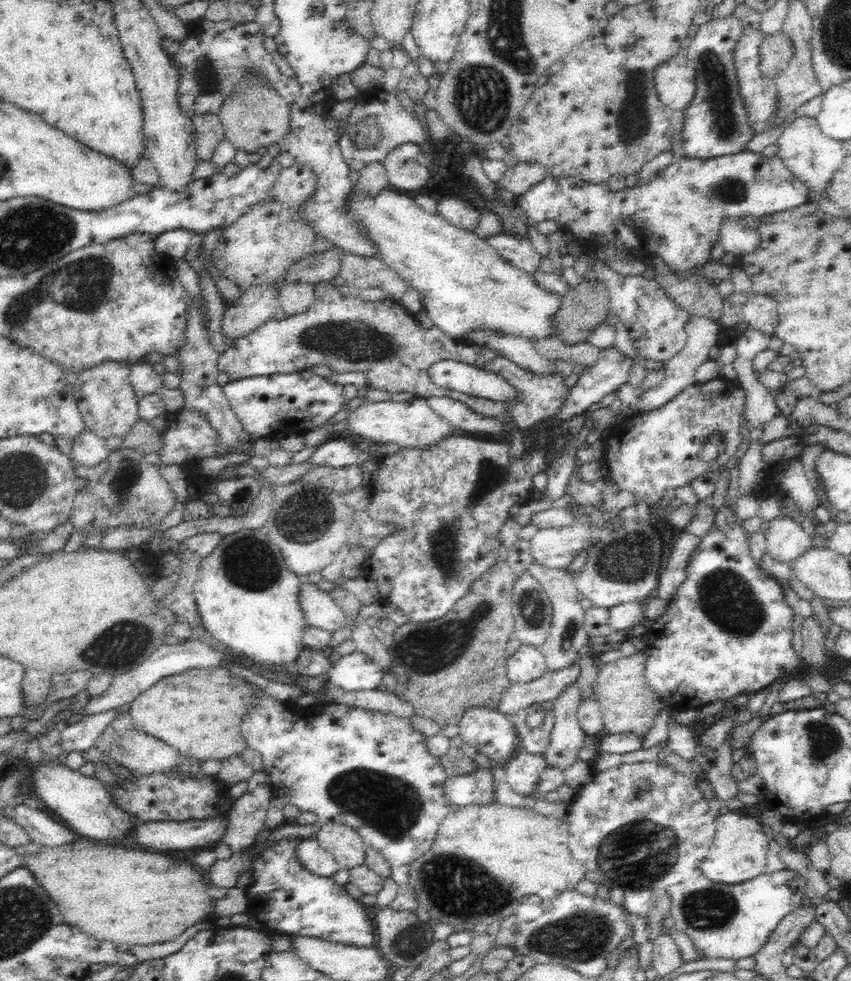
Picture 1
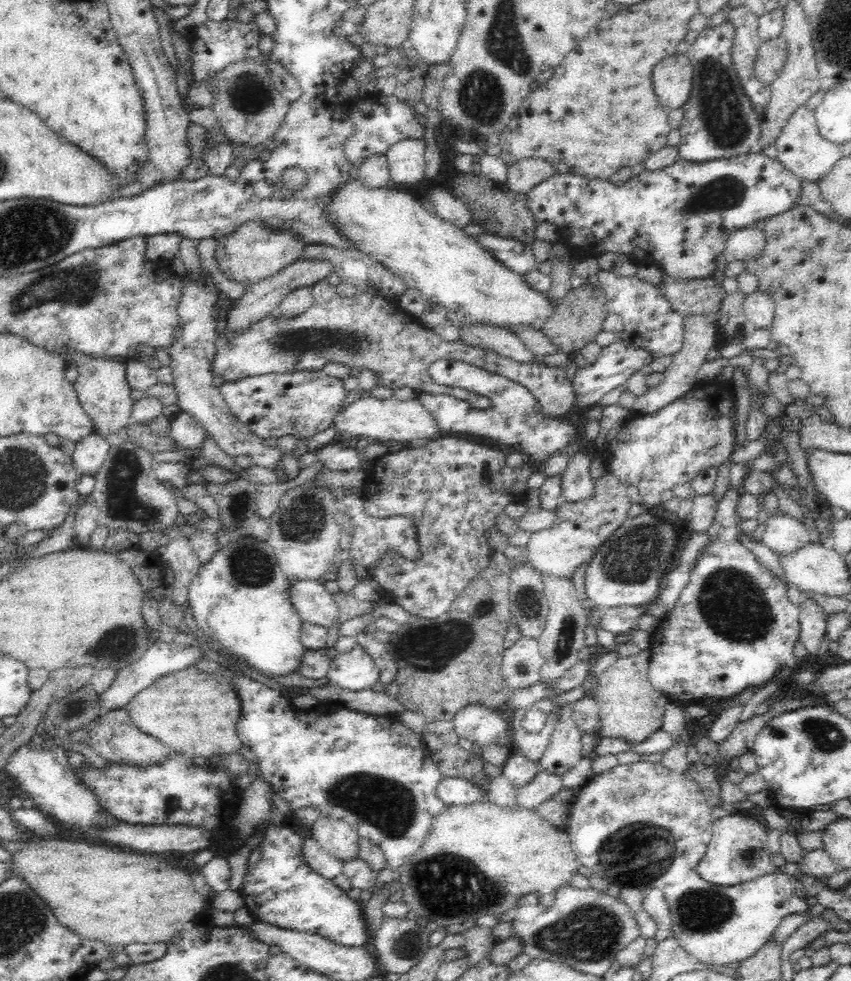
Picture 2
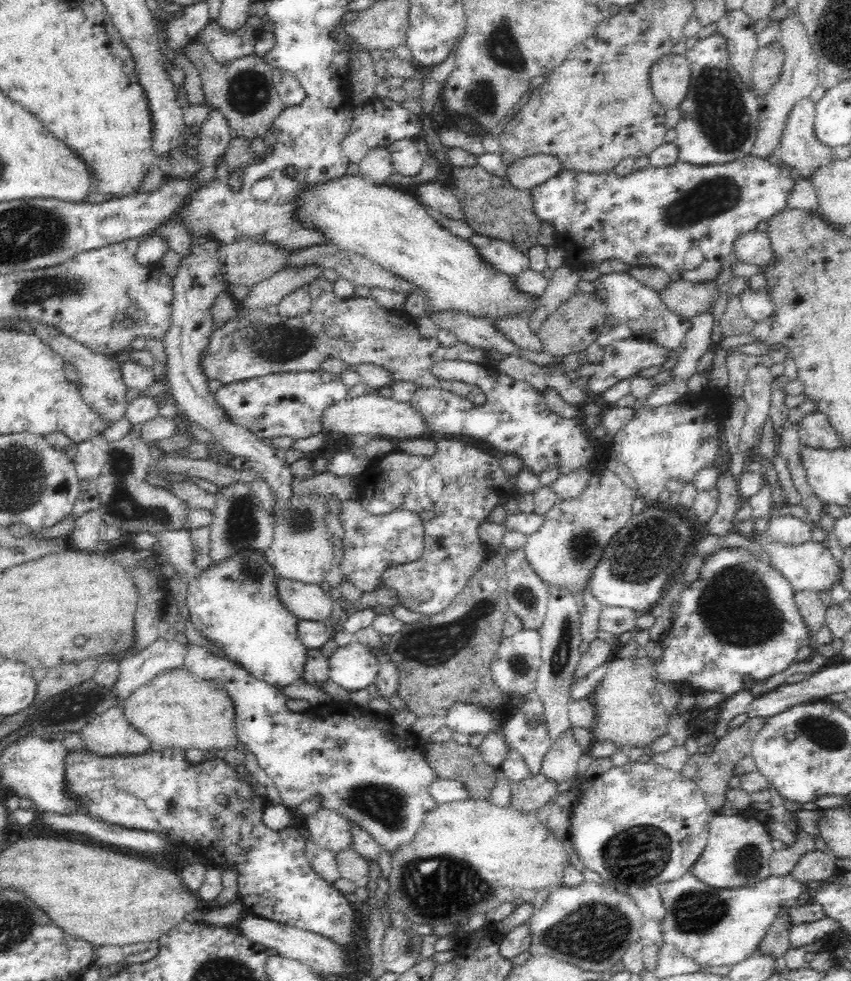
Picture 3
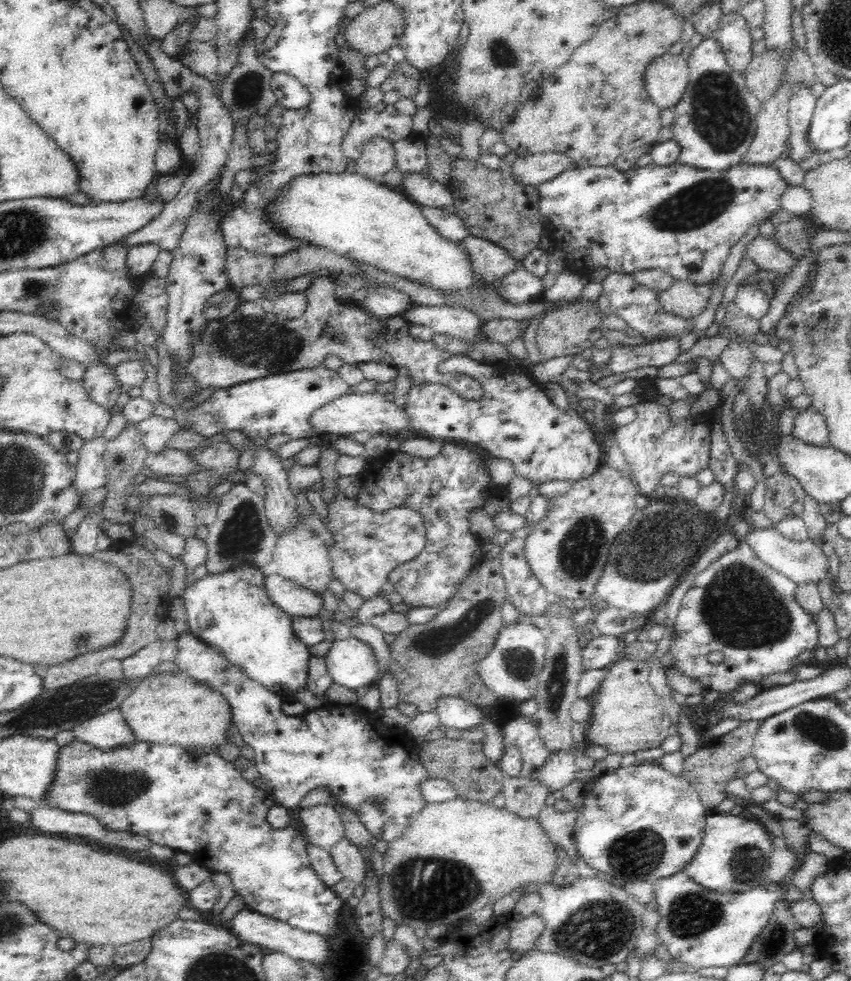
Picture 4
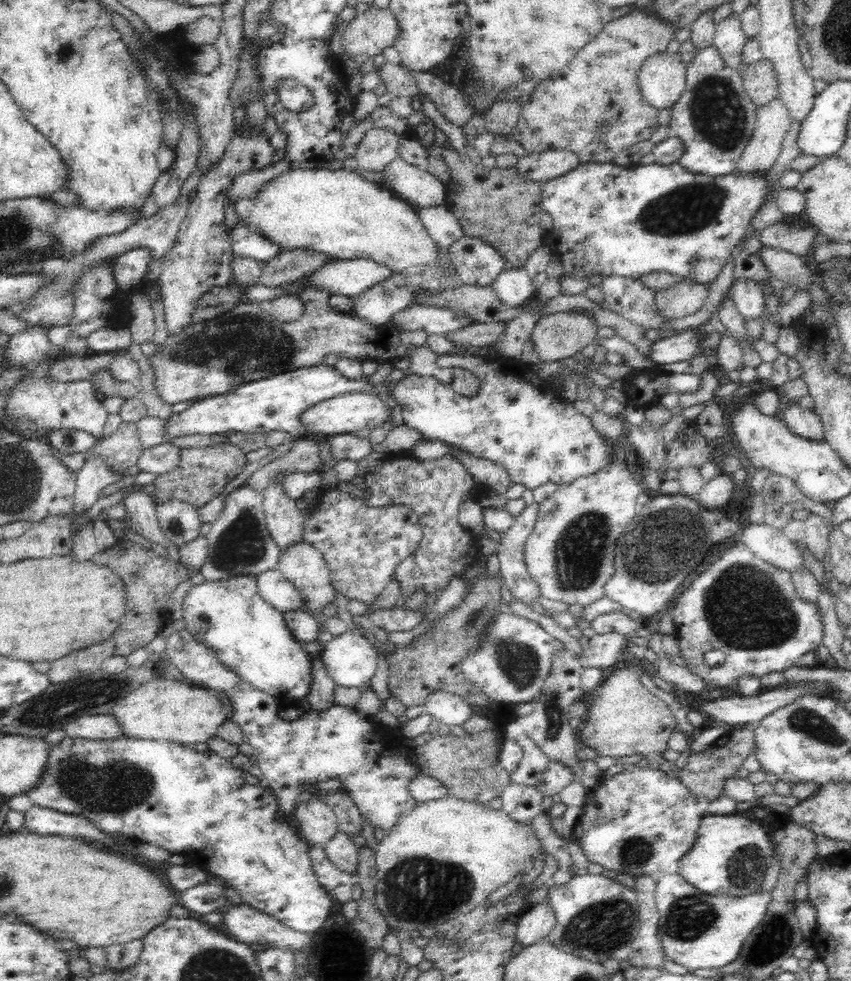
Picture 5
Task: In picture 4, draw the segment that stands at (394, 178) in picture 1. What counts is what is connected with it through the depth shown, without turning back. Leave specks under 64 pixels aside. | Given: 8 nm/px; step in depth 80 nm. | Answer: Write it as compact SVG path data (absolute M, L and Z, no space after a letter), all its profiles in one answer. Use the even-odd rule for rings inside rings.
M405 138L393 144L395 150L395 169L400 172L420 172L427 166L427 144L419 140Z

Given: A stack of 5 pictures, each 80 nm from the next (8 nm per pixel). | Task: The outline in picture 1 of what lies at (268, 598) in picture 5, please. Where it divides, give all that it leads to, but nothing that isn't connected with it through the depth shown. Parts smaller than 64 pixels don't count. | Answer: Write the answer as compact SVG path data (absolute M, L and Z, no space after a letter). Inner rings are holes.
M305 580L300 586L300 607L307 624L314 628L336 632L352 622L326 591Z

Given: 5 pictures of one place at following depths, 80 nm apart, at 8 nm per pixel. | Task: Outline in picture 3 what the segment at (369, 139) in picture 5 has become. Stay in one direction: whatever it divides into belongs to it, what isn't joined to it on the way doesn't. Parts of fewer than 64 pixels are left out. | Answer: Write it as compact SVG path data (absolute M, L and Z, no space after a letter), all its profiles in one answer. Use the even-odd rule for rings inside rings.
M376 146L366 152L366 156L358 162L359 175L366 182L375 185L386 185L388 176L393 174L394 164L389 147Z

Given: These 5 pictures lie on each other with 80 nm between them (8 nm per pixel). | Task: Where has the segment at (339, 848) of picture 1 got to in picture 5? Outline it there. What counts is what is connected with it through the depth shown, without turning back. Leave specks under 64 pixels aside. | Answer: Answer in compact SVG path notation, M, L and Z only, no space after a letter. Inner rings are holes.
M316 798L299 802L294 816L300 824L301 837L310 845L322 846L339 832L338 820L331 806Z

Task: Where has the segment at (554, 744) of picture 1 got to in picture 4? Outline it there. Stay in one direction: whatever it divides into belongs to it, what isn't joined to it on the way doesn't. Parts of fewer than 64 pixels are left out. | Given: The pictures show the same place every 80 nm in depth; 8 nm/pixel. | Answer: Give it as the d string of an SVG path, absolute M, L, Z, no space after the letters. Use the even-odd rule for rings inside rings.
M576 746L575 752L554 752L540 772L539 782L544 784L551 793L563 789L576 779L576 758L581 747Z

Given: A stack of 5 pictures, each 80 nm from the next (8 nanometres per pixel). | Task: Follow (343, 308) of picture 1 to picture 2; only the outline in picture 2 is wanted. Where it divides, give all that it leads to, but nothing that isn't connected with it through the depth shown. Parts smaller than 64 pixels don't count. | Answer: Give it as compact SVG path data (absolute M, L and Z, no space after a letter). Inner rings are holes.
M322 279L312 287L314 294L314 304L307 312L302 312L296 317L282 317L278 315L270 316L250 324L242 332L234 332L231 328L226 328L217 338L215 358L212 360L212 371L216 376L221 375L228 382L240 380L251 376L260 376L270 373L292 373L294 371L320 371L324 364L336 362L350 368L366 368L376 372L380 380L379 386L398 390L398 388L412 388L417 393L441 393L454 396L464 400L478 410L487 410L492 405L492 401L484 395L476 394L470 390L458 388L455 385L446 386L436 384L429 375L429 366L441 359L452 359L459 362L466 362L472 366L499 374L521 384L530 391L537 402L537 409L540 415L548 417L564 418L573 408L576 398L573 384L568 381L566 369L562 367L536 365L530 363L520 363L504 356L499 356L496 352L479 347L469 346L464 342L447 342L434 329L426 329L421 322L414 317L406 314L398 302L388 302L381 296L374 296L370 291L358 294L354 297L343 297L337 292L337 286L331 286L326 279Z

